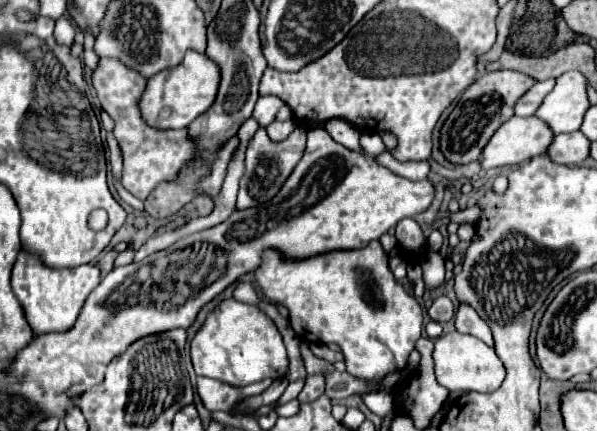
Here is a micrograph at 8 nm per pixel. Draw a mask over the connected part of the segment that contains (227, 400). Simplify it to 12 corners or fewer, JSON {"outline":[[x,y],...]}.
{"outline":[[197,378],[197,394],[207,410],[229,412],[247,396],[261,394],[271,379],[231,388]]}

